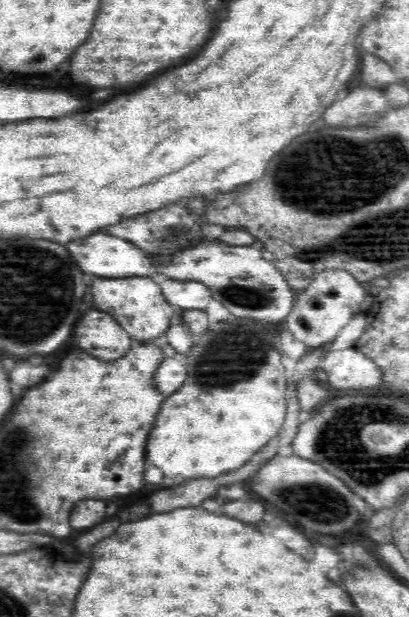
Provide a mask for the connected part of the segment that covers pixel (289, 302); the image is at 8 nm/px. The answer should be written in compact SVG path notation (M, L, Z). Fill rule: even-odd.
M205 240L204 245L188 249L181 260L161 273L178 280L201 280L212 291L213 298L225 305L232 317L256 318L282 324L288 320L297 301L298 290L290 286L278 267L278 260L265 260L261 251L250 246L230 247Z

